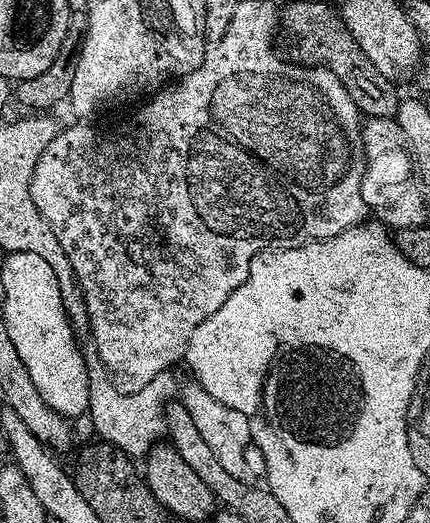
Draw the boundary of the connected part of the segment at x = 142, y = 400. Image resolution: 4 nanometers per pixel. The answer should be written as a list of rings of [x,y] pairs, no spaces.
[[[100,362],[87,363],[87,378],[89,379],[89,410],[87,420],[93,423],[100,439],[106,444],[123,450],[130,458],[144,458],[154,444],[166,435],[165,405],[175,396],[172,375],[166,374],[153,380],[143,394],[125,396],[113,384],[107,369]]]

